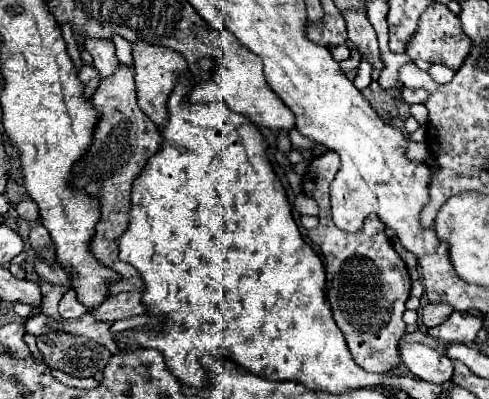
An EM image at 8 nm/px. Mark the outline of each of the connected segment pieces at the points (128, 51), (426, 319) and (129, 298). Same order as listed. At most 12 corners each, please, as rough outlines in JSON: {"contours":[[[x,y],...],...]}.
{"contours":[[[120,35],[112,37],[118,63],[132,69],[132,45]],[[426,305],[420,321],[430,329],[452,313],[450,307]],[[118,293],[90,309],[96,321],[142,315],[140,295]]]}

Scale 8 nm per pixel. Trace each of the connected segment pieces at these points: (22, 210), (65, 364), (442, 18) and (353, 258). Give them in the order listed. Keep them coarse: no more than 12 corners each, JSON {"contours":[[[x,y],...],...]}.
{"contours":[[[32,199],[20,201],[16,209],[28,221],[36,221],[38,207]],[[64,331],[40,335],[48,367],[94,377],[112,357],[104,345]],[[432,1],[406,43],[414,61],[456,71],[470,39],[446,5]],[[336,151],[310,161],[334,321],[370,373],[400,365],[410,275],[376,215],[334,225]]]}

